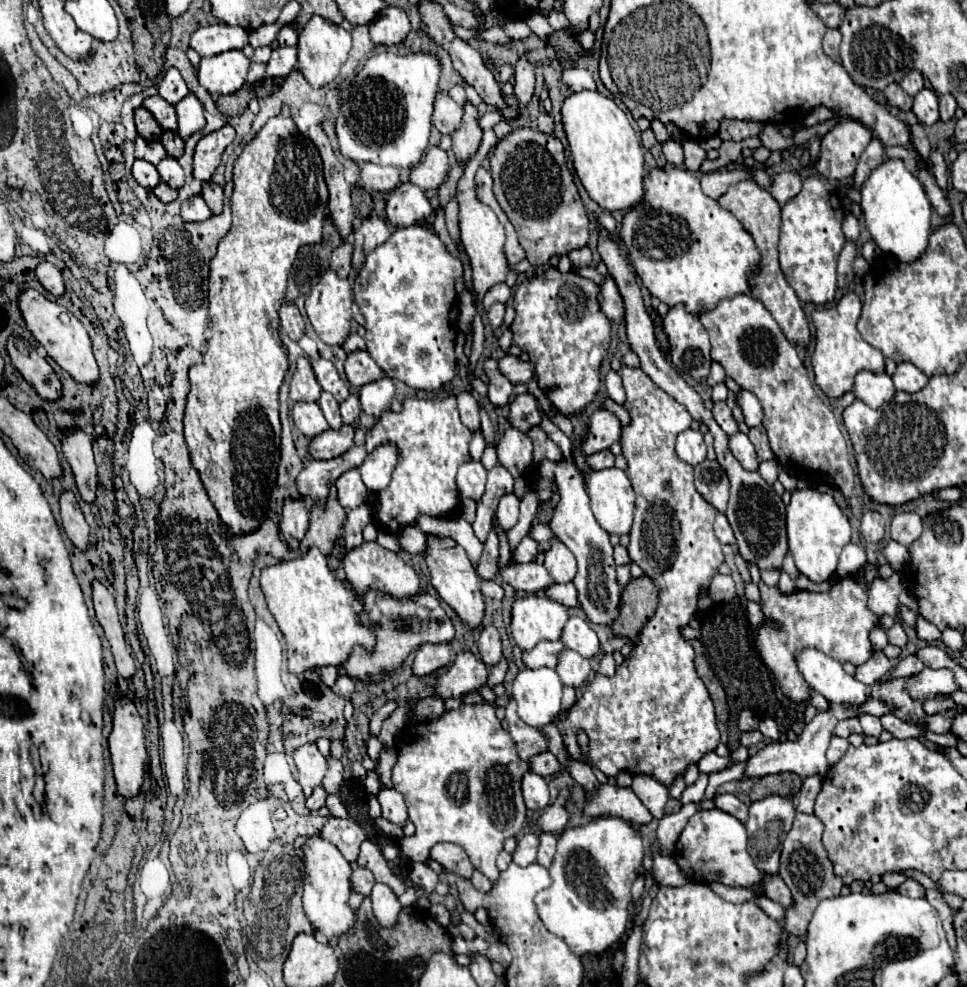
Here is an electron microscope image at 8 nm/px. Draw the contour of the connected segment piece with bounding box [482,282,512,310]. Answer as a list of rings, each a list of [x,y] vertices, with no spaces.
[[[506,282],[496,284],[486,292],[484,300],[482,300],[482,306],[488,310],[494,302],[498,302],[498,300],[508,300],[510,294],[512,294],[512,288],[510,288]]]

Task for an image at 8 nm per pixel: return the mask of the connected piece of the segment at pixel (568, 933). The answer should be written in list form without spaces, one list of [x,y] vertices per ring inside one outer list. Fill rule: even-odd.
[[[606,816],[606,818],[594,820],[586,826],[568,828],[564,832],[564,836],[560,836],[560,840],[558,840],[558,850],[556,850],[556,856],[554,856],[554,862],[550,868],[552,884],[536,896],[538,914],[544,922],[544,926],[552,934],[562,938],[572,948],[572,952],[576,952],[578,956],[598,954],[598,952],[604,952],[606,948],[610,948],[612,944],[616,944],[628,924],[630,888],[632,888],[632,882],[636,880],[636,876],[640,874],[642,858],[644,858],[642,838],[622,818]]]

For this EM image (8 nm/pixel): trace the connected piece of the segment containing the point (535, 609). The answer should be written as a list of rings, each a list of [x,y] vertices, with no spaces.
[[[544,594],[518,598],[512,604],[512,638],[526,652],[542,640],[558,640],[566,620],[568,608]]]

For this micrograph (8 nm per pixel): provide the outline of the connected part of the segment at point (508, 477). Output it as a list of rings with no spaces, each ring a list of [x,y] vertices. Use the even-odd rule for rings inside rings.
[[[500,464],[495,465],[487,472],[487,481],[482,500],[478,502],[476,520],[472,524],[474,534],[480,538],[480,542],[486,542],[492,529],[492,516],[496,512],[498,502],[504,494],[512,492],[512,474]]]

